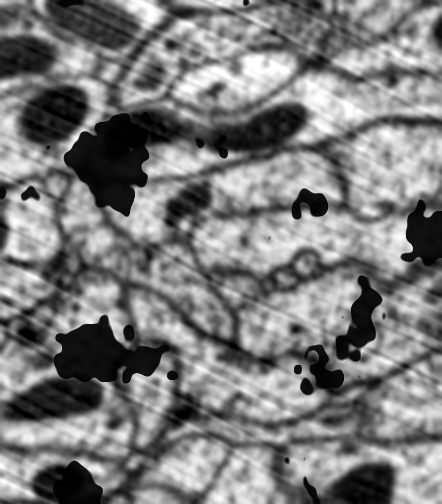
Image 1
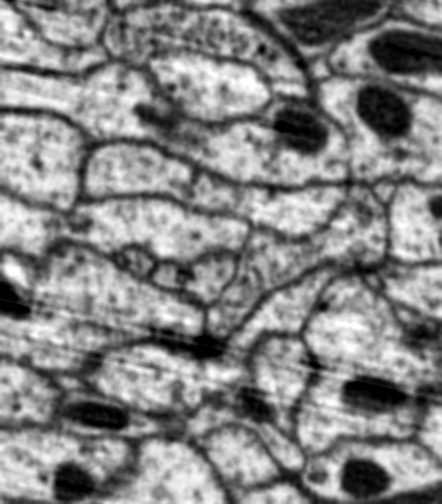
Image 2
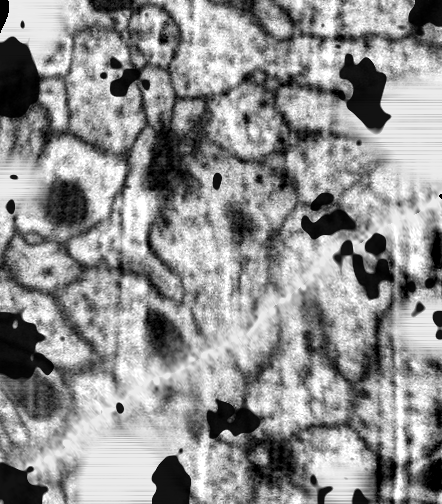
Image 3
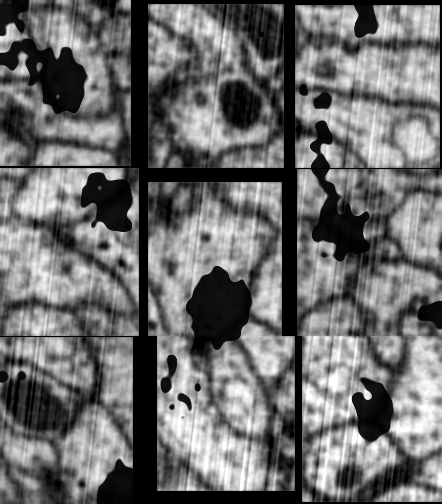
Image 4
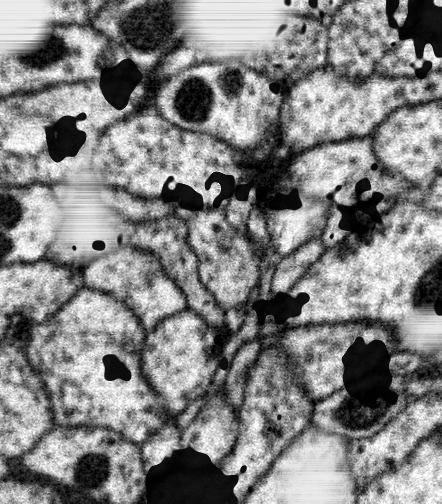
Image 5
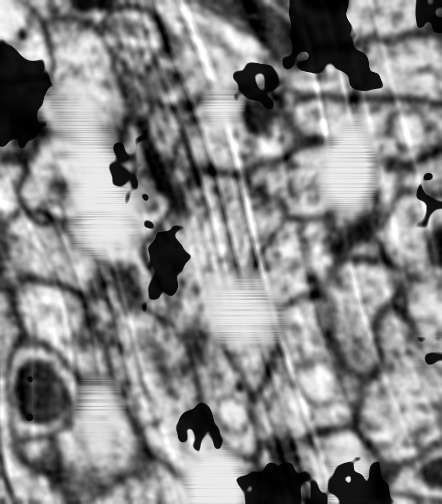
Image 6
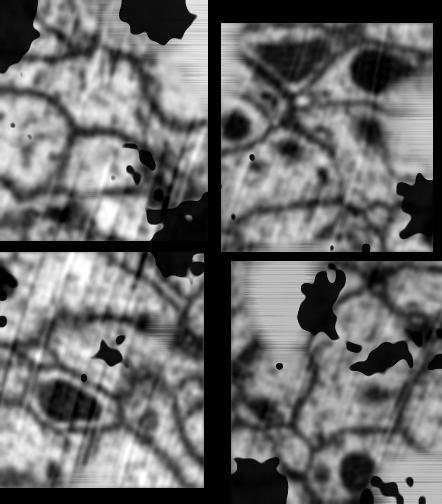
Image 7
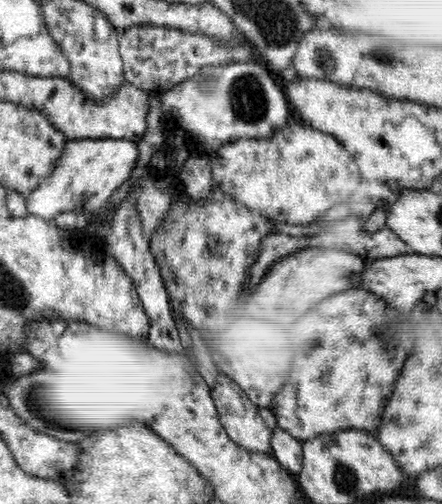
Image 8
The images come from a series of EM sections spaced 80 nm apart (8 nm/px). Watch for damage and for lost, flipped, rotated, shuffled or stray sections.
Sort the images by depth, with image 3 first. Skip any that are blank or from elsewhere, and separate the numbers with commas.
3, 6, 4, 8, 5, 7, 2, 1

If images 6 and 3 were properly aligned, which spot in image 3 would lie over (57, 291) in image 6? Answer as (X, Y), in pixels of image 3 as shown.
(40, 306)

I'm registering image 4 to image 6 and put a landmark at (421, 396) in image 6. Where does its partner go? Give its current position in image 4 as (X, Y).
(438, 388)

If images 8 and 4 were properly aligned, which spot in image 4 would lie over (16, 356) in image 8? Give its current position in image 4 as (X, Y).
(0, 357)

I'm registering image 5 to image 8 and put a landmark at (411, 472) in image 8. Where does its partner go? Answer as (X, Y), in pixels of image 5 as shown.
(28, 454)

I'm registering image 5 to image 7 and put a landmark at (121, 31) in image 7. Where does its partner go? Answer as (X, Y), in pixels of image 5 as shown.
(306, 46)

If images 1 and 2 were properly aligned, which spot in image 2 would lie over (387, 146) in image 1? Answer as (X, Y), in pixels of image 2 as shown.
(46, 137)

